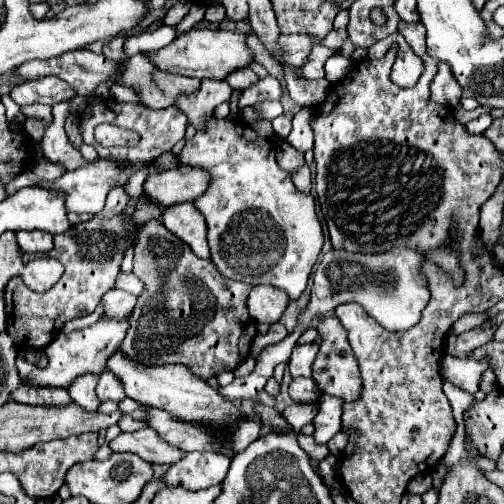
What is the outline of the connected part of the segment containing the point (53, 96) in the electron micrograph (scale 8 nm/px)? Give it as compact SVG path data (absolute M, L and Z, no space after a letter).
M44 77L39 80L17 84L11 88L9 96L19 104L57 104L63 100L71 100L75 96L73 88L57 77Z

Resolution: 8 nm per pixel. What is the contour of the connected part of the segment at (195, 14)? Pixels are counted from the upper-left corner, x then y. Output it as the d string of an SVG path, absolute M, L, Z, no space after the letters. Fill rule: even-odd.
M195 2L195 4L191 6L189 14L177 24L177 34L183 34L183 32L191 30L193 26L197 26L197 24L203 20L203 16L205 16L205 8L201 8L201 4Z

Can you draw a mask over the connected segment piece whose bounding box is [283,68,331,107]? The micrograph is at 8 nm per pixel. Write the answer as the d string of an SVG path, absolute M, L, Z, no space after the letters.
M287 68L283 72L287 92L299 106L312 107L315 102L322 102L325 99L330 82L325 79L305 80L305 78L293 78L293 70Z

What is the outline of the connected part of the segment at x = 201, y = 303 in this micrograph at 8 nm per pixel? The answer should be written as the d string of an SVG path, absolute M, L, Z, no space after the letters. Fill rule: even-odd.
M157 218L147 220L137 232L133 274L145 282L145 292L137 298L135 310L129 320L129 332L121 344L121 352L125 352L129 358L147 366L181 362L187 364L193 374L207 380L225 370L235 370L249 356L251 342L257 334L257 322L247 314L245 306L251 286L221 276L211 260L197 258L191 248L183 240L173 236L173 232L169 232Z

